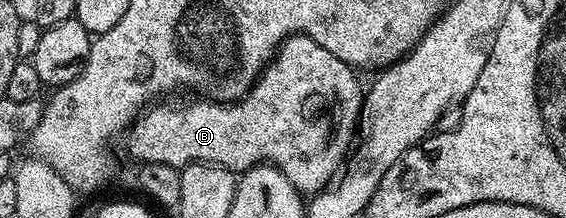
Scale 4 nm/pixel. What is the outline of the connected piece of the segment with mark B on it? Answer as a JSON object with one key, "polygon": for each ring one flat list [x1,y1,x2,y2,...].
{"polygon":[[297,33,282,42,275,57,264,66,263,73,256,78,248,94,238,101,225,103,196,99,193,105,185,109,171,109,161,103,145,108,127,130,128,153,136,163,149,161,177,167,197,163,220,165,237,175,254,168,258,163,267,163,280,169,301,195,315,195,337,176,353,148,366,96,356,76,357,70,342,63,338,55,330,55,326,47,318,47,314,39,305,33]]}

